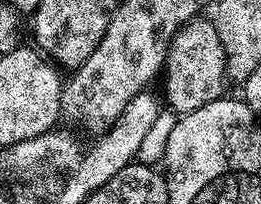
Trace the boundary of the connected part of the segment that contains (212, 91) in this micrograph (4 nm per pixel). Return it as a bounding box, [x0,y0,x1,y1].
[162,17,228,116]

